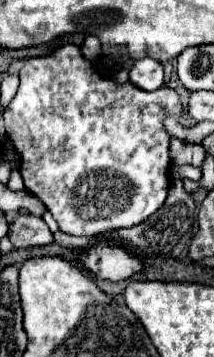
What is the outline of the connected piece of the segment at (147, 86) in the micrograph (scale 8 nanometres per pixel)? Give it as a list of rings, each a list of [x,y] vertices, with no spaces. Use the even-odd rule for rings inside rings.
[[[143,57],[129,69],[129,81],[143,91],[157,91],[163,87],[163,67],[155,59]]]

